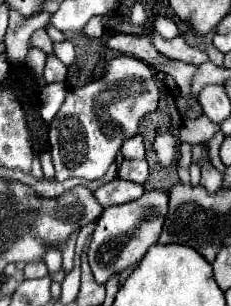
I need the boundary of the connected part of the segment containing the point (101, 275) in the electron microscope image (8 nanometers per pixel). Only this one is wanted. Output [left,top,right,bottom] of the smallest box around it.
[89,191,167,283]

